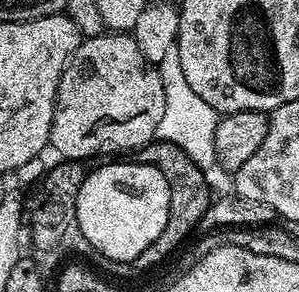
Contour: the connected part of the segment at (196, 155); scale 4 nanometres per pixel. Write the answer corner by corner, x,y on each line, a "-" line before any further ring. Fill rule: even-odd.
171,46
166,51
165,57
157,66
163,81
164,108
162,121
156,126
155,138
169,141
179,146
200,169
204,170
210,191
217,196
227,196
234,193
234,175
225,168
216,167
217,155
214,148
214,134
220,120
220,113
207,105
203,98
187,83
183,76
182,63
179,60
177,46

